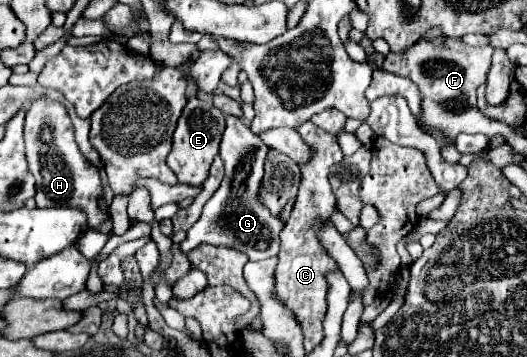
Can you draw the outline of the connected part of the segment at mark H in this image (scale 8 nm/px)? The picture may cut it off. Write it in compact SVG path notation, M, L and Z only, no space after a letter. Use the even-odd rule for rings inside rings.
M39 97L31 103L25 115L25 149L29 171L37 179L37 207L79 207L89 217L89 227L99 227L109 219L97 209L97 197L101 195L99 171L79 153L73 137L73 123L63 103L49 97ZM49 143L49 147L45 147Z

